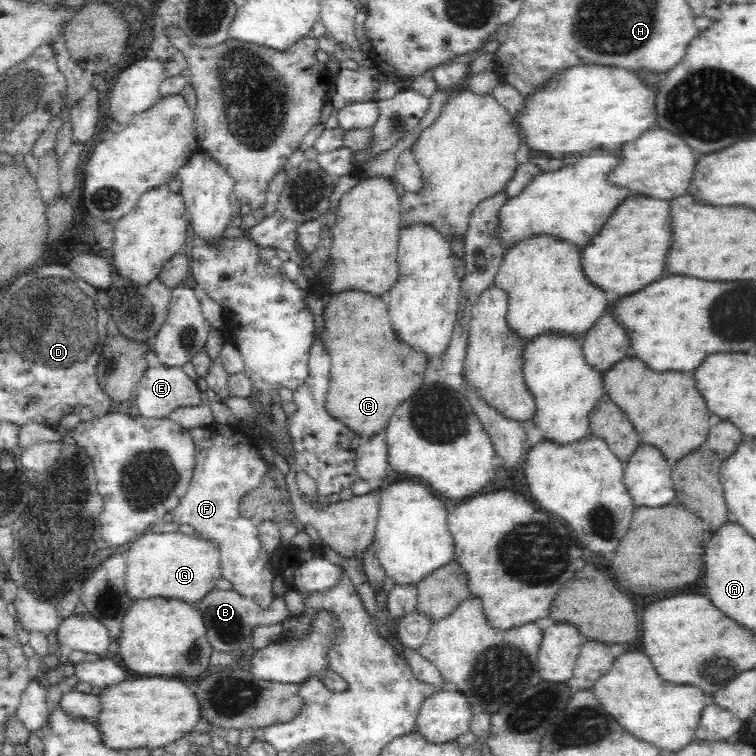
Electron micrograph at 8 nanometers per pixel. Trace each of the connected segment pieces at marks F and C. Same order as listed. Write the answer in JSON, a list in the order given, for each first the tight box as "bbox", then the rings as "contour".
[{"bbox":[171,423,277,610],"contour":[[[210,423],[186,428],[195,445],[196,469],[186,496],[171,512],[177,526],[190,526],[193,536],[217,551],[219,576],[232,584],[232,590],[268,610],[277,597],[273,566],[259,540],[254,521],[240,514],[242,498],[258,488],[266,476],[267,454],[263,446],[237,426]]]},{"bbox":[317,294,426,441],"contour":[[[336,294],[330,298],[322,319],[317,340],[330,358],[330,380],[324,402],[326,411],[334,421],[340,422],[362,441],[374,438],[388,427],[388,420],[392,418],[394,410],[422,386],[426,362],[420,358],[420,354],[412,354],[410,350],[404,350],[400,342],[396,342],[392,330],[388,330],[386,306],[374,298],[364,298],[360,294]]]}]

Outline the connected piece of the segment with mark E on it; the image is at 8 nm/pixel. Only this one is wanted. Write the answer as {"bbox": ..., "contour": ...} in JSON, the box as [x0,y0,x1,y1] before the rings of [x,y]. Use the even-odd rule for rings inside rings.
{"bbox":[133,366,202,419],"contour":[[[150,366],[145,368],[134,393],[133,404],[146,419],[162,419],[178,406],[202,405],[200,388],[196,380],[192,380],[182,369],[182,366]]]}

